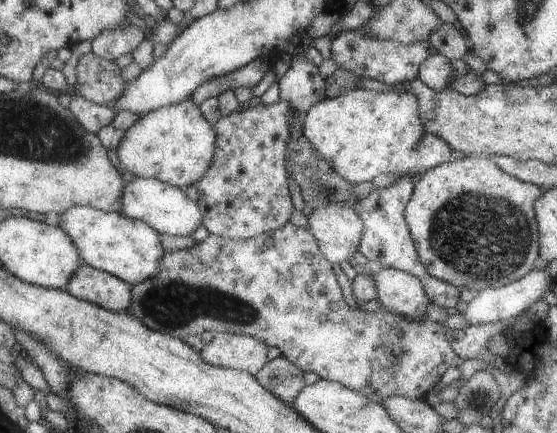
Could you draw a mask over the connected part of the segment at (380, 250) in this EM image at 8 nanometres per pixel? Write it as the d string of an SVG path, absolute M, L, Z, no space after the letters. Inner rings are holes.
M405 174L405 176L400 176L400 179L390 187L376 188L369 196L355 202L353 208L362 216L365 225L358 250L368 260L379 261L389 268L393 267L414 274L424 283L426 293L434 304L444 309L451 308L457 306L461 300L461 287L435 278L428 271L428 266L425 266L421 260L412 230L404 215L415 189L415 180L409 174Z

